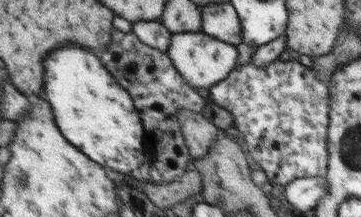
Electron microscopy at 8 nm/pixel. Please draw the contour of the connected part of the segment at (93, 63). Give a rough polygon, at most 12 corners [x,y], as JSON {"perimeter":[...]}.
{"perimeter":[[76,43],[44,61],[40,97],[92,161],[146,162],[127,90]]}

